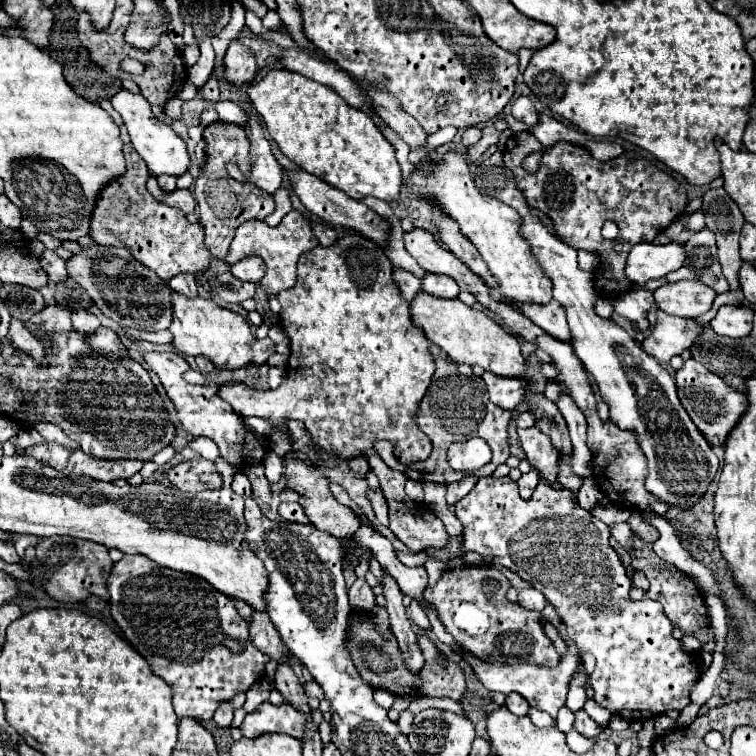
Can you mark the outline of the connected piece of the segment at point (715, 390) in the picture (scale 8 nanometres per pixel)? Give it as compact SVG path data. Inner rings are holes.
M687 360L683 364L683 368L677 370L675 380L677 380L679 398L685 406L685 410L689 412L691 420L695 422L695 426L701 430L701 434L713 446L723 444L727 440L727 434L731 432L731 428L737 424L737 420L741 418L741 414L747 408L747 396L743 392L737 392L737 390L729 388L717 374L709 372L697 360Z

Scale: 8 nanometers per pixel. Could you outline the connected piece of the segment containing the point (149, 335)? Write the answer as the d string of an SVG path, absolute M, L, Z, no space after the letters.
M125 328L127 334L135 336L137 339L146 340L155 344L170 344L172 335L169 330L162 330L157 332L145 332L141 330L133 330L133 328Z

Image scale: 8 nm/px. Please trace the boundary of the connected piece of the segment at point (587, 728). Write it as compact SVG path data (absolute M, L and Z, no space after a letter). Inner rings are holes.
M579 710L579 712L575 712L575 730L577 732L581 732L583 736L599 736L601 734L601 724L597 724L595 720L591 720L587 714L585 714L585 710Z

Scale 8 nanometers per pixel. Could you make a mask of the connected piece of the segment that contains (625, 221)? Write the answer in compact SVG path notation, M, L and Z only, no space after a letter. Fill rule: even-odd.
M517 132L507 140L505 146L505 154L503 154L503 162L507 168L513 170L515 180L519 190L525 194L527 204L531 208L541 210L543 214L547 214L553 220L555 226L555 234L569 246L573 246L575 250L589 250L589 252L597 252L601 254L601 276L597 276L597 292L601 294L601 298L613 300L617 298L617 294L625 292L625 288L629 286L627 278L623 276L623 268L625 268L625 258L629 254L629 250L635 244L641 242L653 242L653 238L661 232L665 232L665 228L675 222L675 218L679 218L685 212L687 206L687 192L685 188L665 170L659 170L653 162L649 162L647 158L643 158L637 152L625 152L615 160L595 160L583 146L573 146L569 142L557 142L551 148L541 146L541 142L537 142L537 138L533 138L531 132ZM531 152L541 152L541 168L535 174L529 174L523 170L521 162L527 154ZM605 220L615 220L615 224L619 226L619 236L615 240L605 240L601 236L601 226Z

